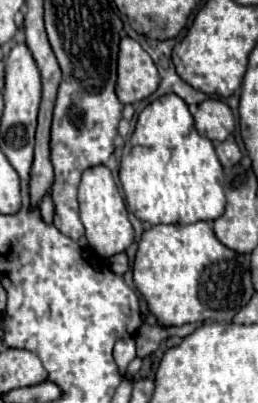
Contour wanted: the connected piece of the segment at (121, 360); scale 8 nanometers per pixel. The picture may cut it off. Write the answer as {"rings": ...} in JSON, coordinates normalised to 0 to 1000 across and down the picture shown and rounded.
{"rings":[[[484,839],[484,844],[461,844],[438,864],[438,883],[446,883],[446,898],[469,918],[469,933],[484,933],[484,918],[500,908],[500,898],[523,888],[523,849],[516,839]]]}

